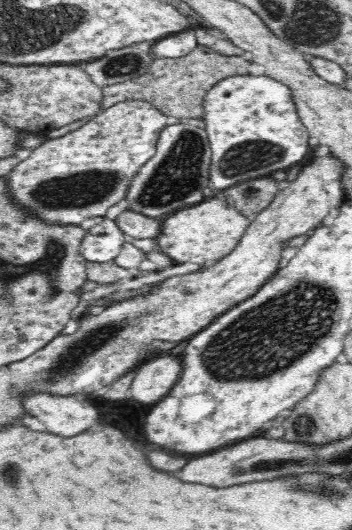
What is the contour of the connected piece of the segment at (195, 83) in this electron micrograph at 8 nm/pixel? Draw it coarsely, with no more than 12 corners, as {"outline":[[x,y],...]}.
{"outline":[[197,45],[155,58],[148,71],[102,88],[98,110],[151,101],[175,121],[203,119],[219,80],[250,61]]}

